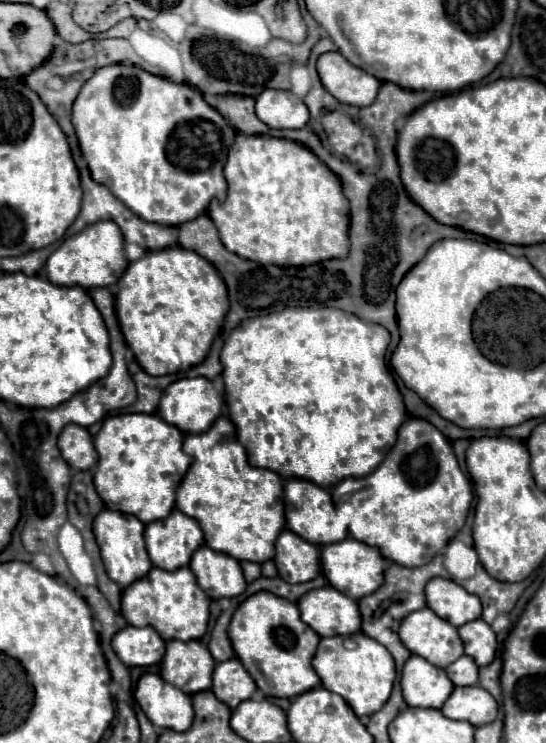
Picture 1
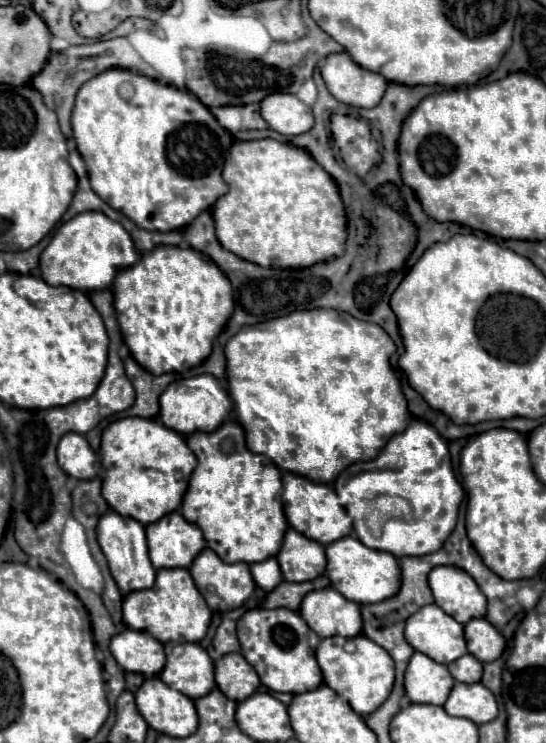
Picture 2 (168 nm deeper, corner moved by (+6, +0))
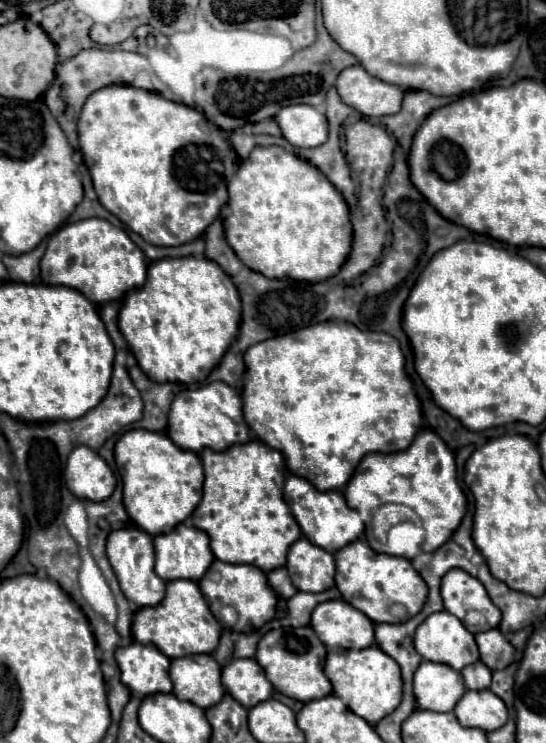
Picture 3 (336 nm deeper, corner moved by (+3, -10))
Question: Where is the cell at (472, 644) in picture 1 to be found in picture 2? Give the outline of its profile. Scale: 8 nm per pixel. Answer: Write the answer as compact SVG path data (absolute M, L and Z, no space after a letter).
M472 619L464 625L464 637L468 643L468 651L482 663L494 661L504 651L504 637L500 631L490 625L486 619Z

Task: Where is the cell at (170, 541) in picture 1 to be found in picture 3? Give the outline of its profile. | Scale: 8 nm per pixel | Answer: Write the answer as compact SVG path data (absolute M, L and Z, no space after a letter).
M183 523L177 525L171 533L155 537L155 557L157 557L155 571L165 581L173 581L173 579L199 581L201 575L205 575L209 563L213 563L215 559L209 547L209 535L197 527L187 527Z

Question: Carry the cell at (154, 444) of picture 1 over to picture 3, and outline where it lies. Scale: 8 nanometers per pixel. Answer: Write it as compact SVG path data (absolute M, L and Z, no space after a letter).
M145 429L127 431L115 445L117 473L123 481L125 507L129 507L129 517L149 535L163 535L173 531L175 525L183 523L201 501L203 495L203 465L201 457L193 451L181 451L165 433L153 433Z

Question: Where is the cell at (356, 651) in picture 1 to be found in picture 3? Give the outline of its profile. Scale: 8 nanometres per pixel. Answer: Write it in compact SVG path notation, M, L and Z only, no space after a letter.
M367 647L361 651L353 649L329 649L327 661L325 661L325 675L329 675L329 681L333 683L333 693L359 717L375 725L385 715L393 713L397 705L401 703L401 669L393 657L383 653L379 647Z

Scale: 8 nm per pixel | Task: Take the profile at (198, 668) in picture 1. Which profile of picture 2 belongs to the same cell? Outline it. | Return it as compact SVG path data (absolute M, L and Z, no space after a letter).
M166 643L166 665L160 679L190 699L214 689L214 663L198 643Z

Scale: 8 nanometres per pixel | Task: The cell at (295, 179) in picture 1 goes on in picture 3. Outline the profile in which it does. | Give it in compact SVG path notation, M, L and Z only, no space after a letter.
M255 147L229 181L228 214L223 217L225 238L237 257L253 271L269 279L295 279L295 281L325 281L339 273L345 263L353 229L349 221L349 209L343 201L343 195L313 167L309 161L291 155L283 147Z

